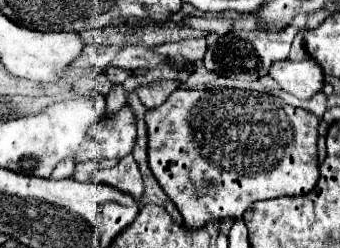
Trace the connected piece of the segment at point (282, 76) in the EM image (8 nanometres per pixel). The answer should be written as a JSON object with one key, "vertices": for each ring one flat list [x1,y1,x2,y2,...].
{"vertices":[[313,59,303,61,277,61,271,65,269,75,281,85,281,89,307,99,319,93,323,87,323,69]]}

